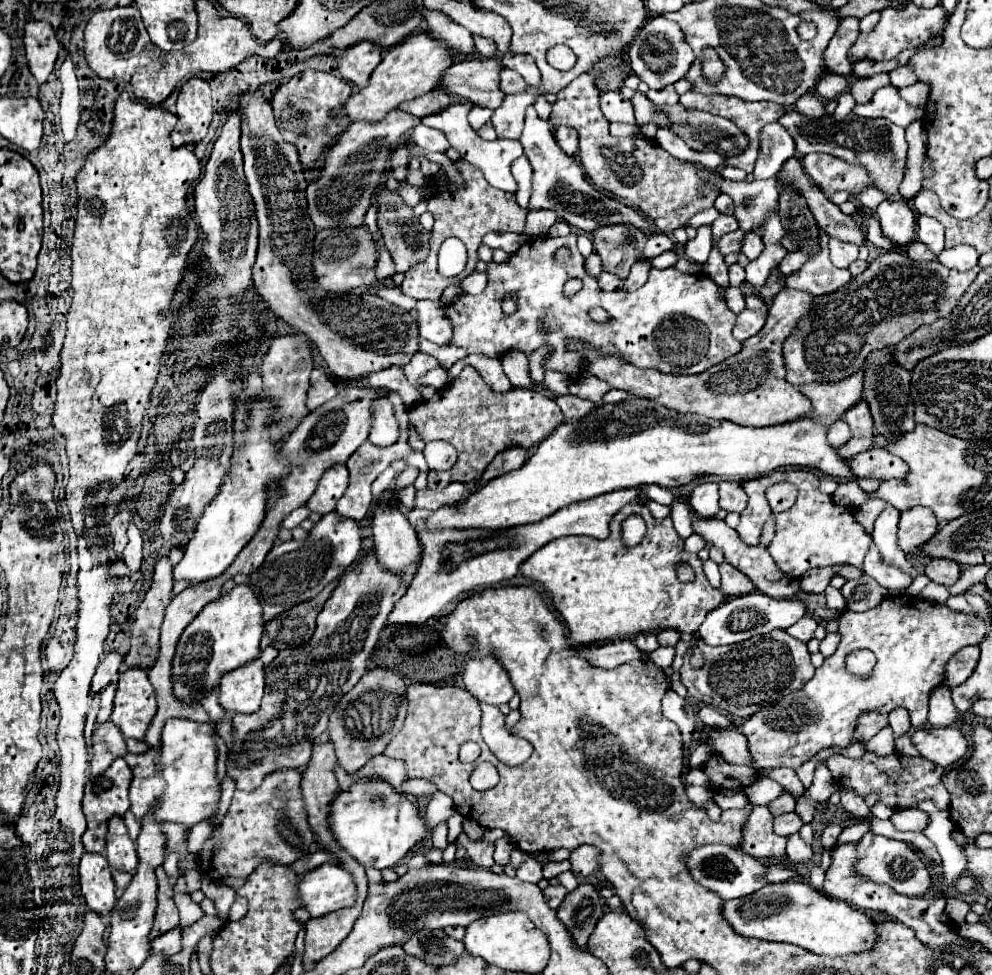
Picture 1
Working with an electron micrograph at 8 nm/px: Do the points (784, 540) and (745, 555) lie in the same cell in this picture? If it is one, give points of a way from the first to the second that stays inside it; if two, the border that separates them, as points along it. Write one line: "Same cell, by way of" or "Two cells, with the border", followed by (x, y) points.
Two cells, with the border (776, 523), (776, 535), (774, 536), (772, 542), (770, 542), (770, 544), (766, 546), (766, 550), (773, 558), (775, 564), (777, 564)

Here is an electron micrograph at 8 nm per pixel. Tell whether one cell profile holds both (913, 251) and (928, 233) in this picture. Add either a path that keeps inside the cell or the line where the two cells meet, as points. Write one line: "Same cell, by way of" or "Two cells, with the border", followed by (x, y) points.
Two cells, with the border (916, 238), (920, 240), (920, 242), (923, 242), (933, 252), (935, 259)

